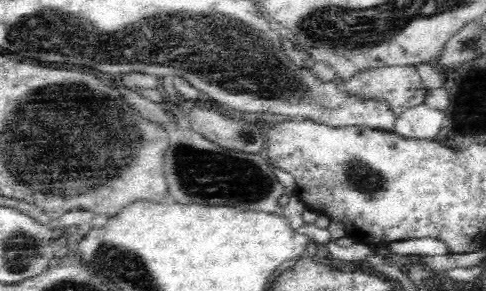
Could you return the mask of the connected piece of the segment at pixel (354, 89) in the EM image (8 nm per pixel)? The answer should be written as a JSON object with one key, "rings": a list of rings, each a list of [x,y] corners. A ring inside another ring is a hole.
{"rings":[[[415,66],[368,67],[343,82],[345,89],[362,97],[385,97],[394,113],[423,104],[427,89]]]}

